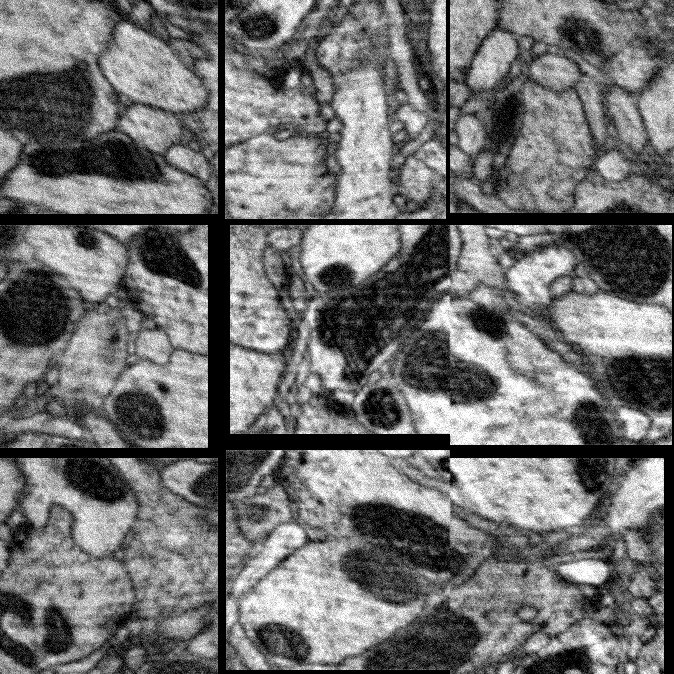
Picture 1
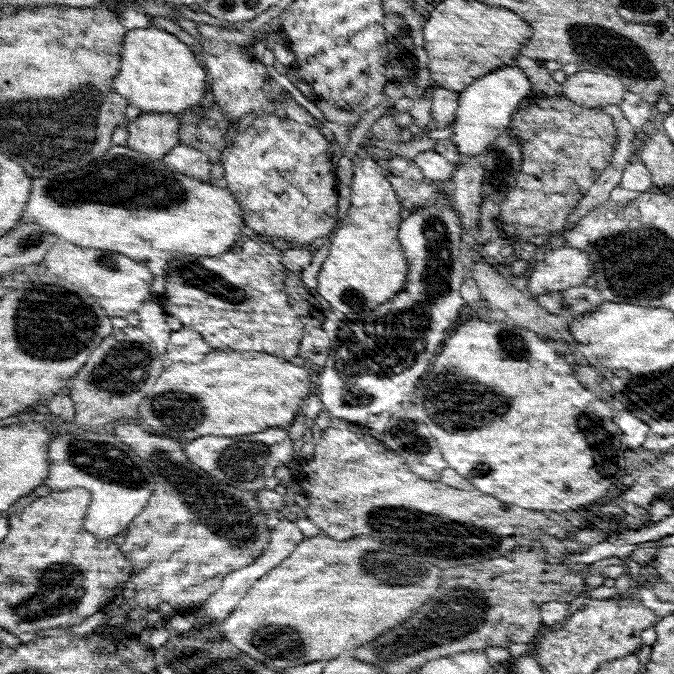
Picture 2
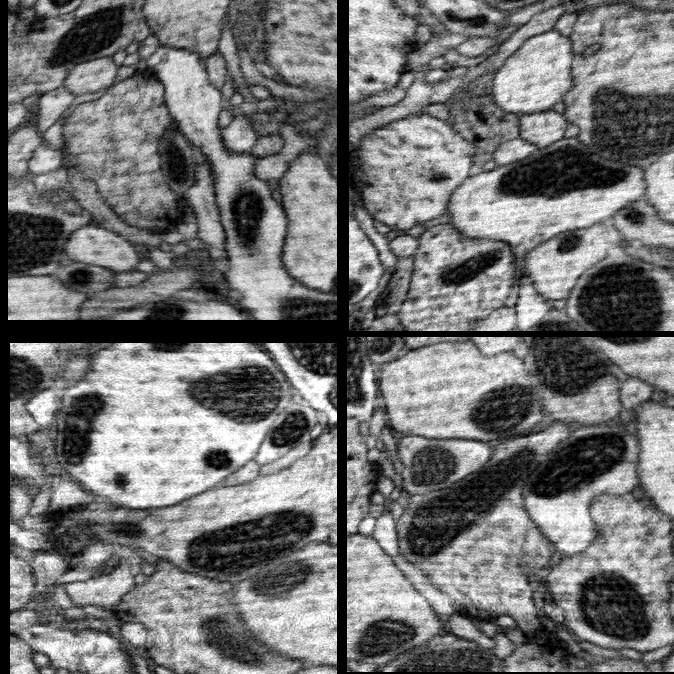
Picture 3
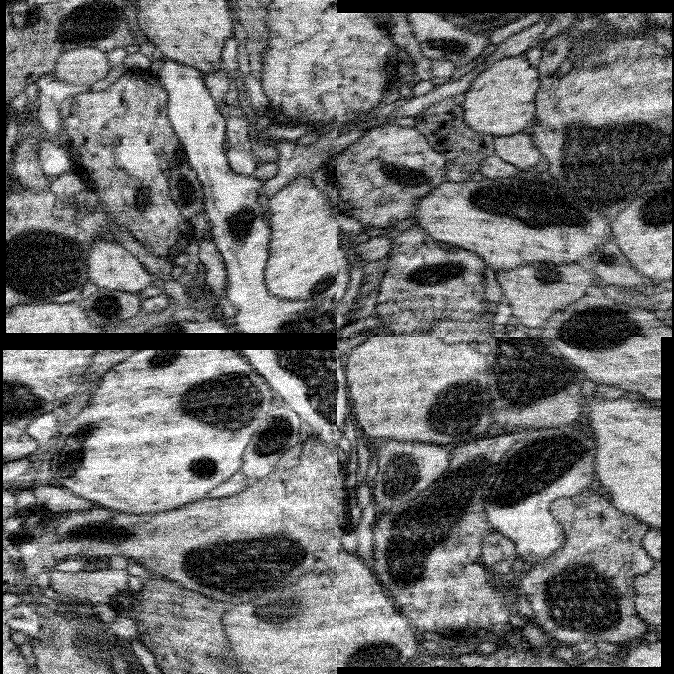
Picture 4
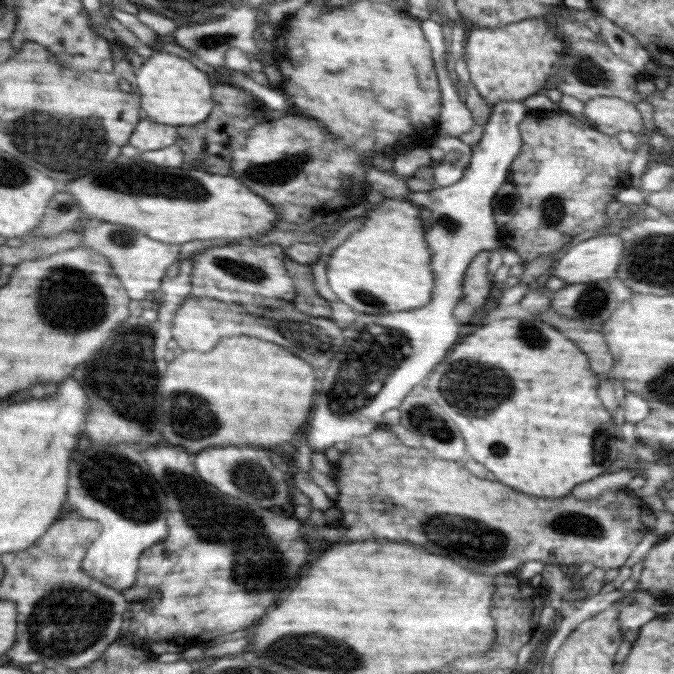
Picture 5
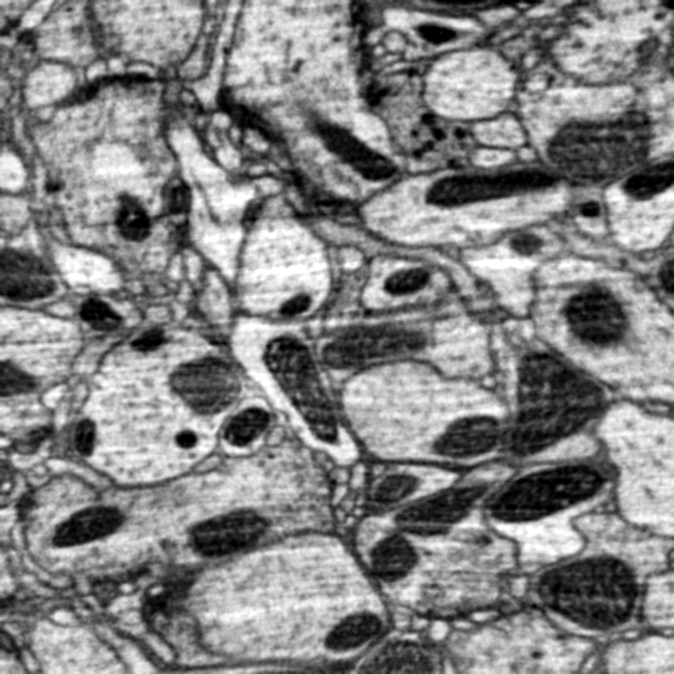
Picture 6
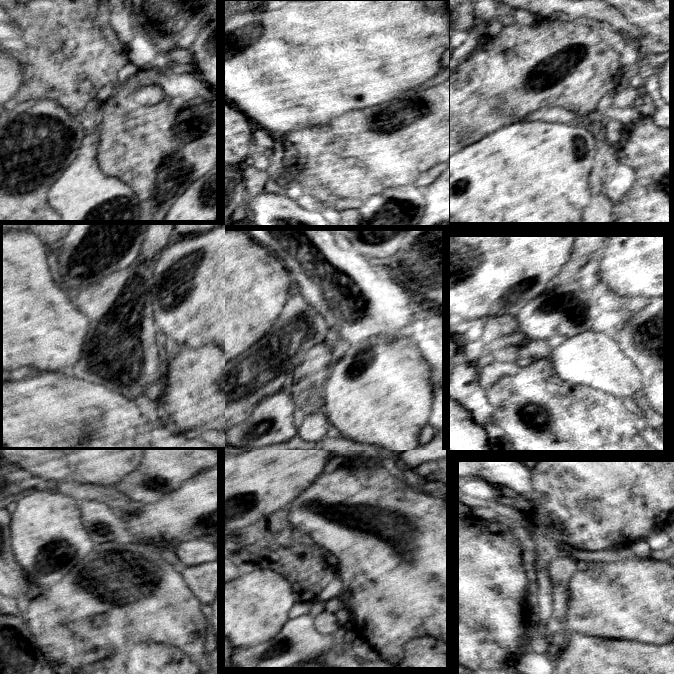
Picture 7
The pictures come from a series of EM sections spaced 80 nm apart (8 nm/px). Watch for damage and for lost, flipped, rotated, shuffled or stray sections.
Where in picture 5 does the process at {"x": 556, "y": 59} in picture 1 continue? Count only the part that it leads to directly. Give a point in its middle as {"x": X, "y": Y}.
{"x": 620, "y": 114}

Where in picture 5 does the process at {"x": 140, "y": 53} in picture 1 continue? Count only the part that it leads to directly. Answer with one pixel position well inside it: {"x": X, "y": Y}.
{"x": 174, "y": 93}

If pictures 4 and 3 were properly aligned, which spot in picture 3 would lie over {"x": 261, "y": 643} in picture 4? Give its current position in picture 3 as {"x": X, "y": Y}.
{"x": 255, "y": 615}

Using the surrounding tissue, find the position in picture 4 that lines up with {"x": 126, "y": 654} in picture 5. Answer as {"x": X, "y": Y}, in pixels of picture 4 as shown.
{"x": 523, "y": 637}

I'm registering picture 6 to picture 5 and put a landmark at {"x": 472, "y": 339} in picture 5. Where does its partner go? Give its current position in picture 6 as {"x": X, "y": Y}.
{"x": 209, "y": 339}

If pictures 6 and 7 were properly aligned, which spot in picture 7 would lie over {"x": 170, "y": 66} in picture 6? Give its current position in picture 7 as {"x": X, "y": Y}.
{"x": 582, "y": 566}

